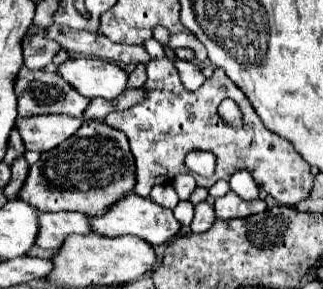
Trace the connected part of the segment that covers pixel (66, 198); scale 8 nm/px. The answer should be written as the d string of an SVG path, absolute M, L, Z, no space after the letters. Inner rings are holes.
M88 119L70 139L40 155L40 161L30 167L20 199L40 211L80 211L98 217L120 201L120 197L132 193L134 185L136 163L126 135L104 125L104 121Z

